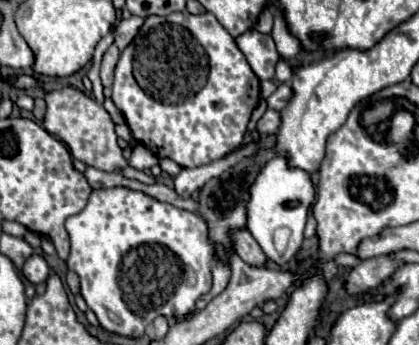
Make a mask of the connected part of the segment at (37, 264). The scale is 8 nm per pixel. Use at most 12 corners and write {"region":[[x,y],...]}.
{"region":[[32,255],[22,273],[38,285],[48,279],[50,267],[42,255]]}

